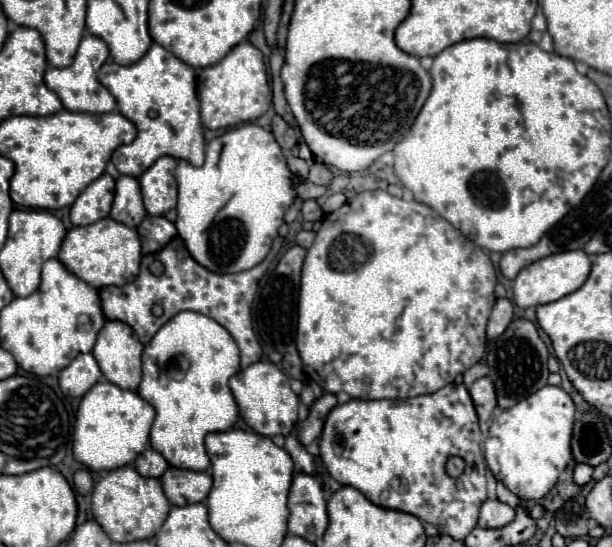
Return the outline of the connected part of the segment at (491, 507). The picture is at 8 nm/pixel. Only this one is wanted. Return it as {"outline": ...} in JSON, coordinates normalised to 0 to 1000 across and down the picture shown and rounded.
{"outline":[[[794,916],[784,931],[784,945],[781,945],[781,963],[797,963],[797,967],[817,967],[824,960],[830,960],[840,949],[843,934],[820,920],[820,916]]]}

